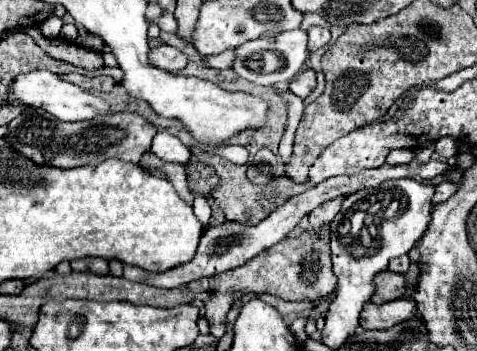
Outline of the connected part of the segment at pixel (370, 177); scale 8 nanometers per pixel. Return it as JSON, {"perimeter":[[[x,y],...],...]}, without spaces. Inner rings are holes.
{"perimeter":[[[413,158],[409,164],[399,164],[399,166],[391,166],[391,164],[383,164],[375,170],[361,170],[359,174],[353,174],[353,176],[333,176],[333,178],[327,178],[325,182],[309,188],[307,192],[303,194],[297,194],[293,198],[289,198],[283,206],[279,206],[277,210],[273,210],[265,220],[261,220],[259,224],[239,224],[239,222],[223,222],[219,226],[213,226],[209,230],[205,230],[203,238],[201,238],[201,244],[197,248],[197,254],[191,262],[187,264],[181,264],[181,266],[175,266],[171,270],[165,270],[165,272],[147,272],[139,266],[125,266],[123,268],[123,278],[129,280],[129,282],[147,282],[149,286],[155,286],[155,288],[177,288],[177,286],[185,286],[189,284],[191,280],[197,280],[197,278],[205,278],[205,276],[215,276],[219,272],[225,272],[225,270],[231,270],[231,268],[237,268],[237,266],[243,266],[249,258],[257,256],[261,250],[265,250],[267,246],[273,246],[277,242],[281,242],[299,222],[303,216],[307,216],[313,208],[321,206],[323,202],[327,200],[333,200],[337,196],[343,196],[343,194],[353,194],[357,190],[363,190],[363,188],[371,188],[371,186],[379,186],[383,184],[385,180],[393,180],[393,178],[403,178],[403,176],[421,176],[421,178],[433,178],[433,176],[439,176],[439,174],[449,174],[457,168],[451,168],[447,162],[443,160],[429,160],[429,162],[419,162],[417,158]]]}

